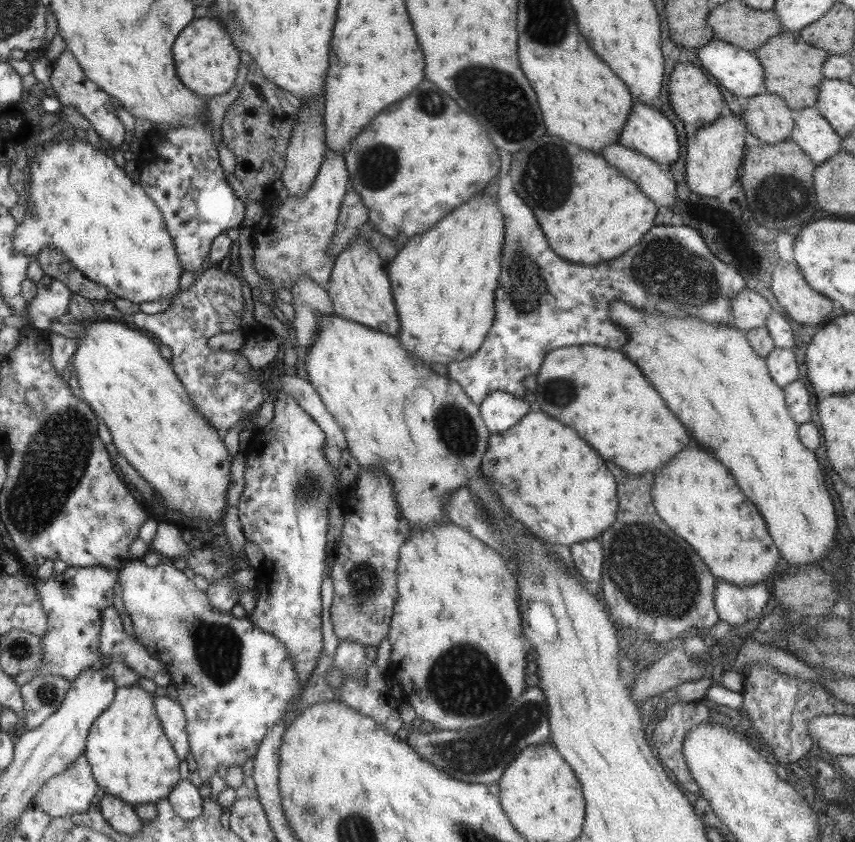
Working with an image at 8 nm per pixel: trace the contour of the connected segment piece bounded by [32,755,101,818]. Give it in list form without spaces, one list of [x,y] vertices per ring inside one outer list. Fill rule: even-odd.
[[[81,755],[67,769],[49,778],[32,797],[32,802],[50,818],[63,818],[83,814],[99,792],[90,766]]]

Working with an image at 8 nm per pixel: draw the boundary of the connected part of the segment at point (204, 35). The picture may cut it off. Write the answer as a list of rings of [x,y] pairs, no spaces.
[[[207,18],[191,20],[185,30],[181,30],[173,44],[173,62],[177,70],[175,74],[181,84],[202,98],[227,92],[233,86],[239,68],[237,50],[233,48],[227,32],[219,22]]]

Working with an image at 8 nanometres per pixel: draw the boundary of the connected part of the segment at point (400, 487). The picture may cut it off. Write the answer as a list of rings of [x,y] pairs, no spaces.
[[[333,312],[324,314],[320,322],[317,322],[313,340],[311,340],[311,344],[309,344],[304,356],[300,356],[300,358],[305,367],[306,380],[315,389],[317,396],[325,405],[327,412],[334,418],[337,426],[341,428],[345,440],[347,440],[349,454],[357,460],[360,469],[373,470],[373,468],[379,468],[379,472],[383,470],[383,474],[391,480],[395,502],[397,502],[396,506],[403,518],[410,523],[410,526],[421,530],[425,526],[437,526],[435,522],[446,522],[447,518],[443,516],[444,510],[442,510],[442,507],[445,498],[449,496],[449,490],[465,487],[465,482],[477,474],[483,453],[487,450],[487,438],[491,434],[481,418],[478,406],[471,402],[471,399],[463,392],[457,382],[447,376],[440,376],[432,372],[426,363],[421,362],[419,358],[415,358],[415,354],[407,354],[407,350],[401,348],[401,342],[396,337],[367,328],[367,326],[351,322],[345,318],[339,318]]]

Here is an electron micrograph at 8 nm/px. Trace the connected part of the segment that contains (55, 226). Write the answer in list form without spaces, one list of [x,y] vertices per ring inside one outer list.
[[[69,138],[69,140],[61,140],[61,142],[45,143],[39,146],[33,160],[27,162],[29,166],[29,195],[26,203],[25,214],[20,225],[14,232],[13,251],[16,254],[24,255],[25,257],[36,256],[45,246],[53,246],[62,256],[68,258],[72,266],[82,274],[85,279],[97,285],[105,287],[108,292],[113,292],[117,299],[127,300],[133,304],[139,305],[143,302],[156,302],[156,300],[169,299],[179,288],[179,279],[183,274],[180,263],[173,247],[172,239],[167,233],[165,224],[162,219],[162,214],[157,210],[157,206],[145,194],[145,191],[133,180],[129,178],[120,168],[113,162],[113,159],[107,156],[99,148],[90,145],[89,142],[81,141],[77,138]]]

